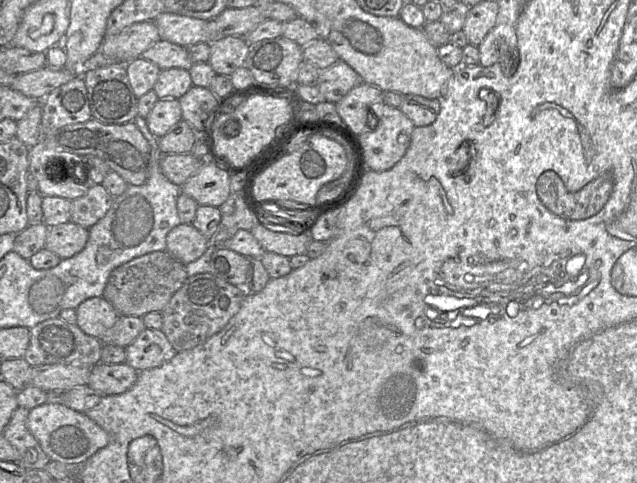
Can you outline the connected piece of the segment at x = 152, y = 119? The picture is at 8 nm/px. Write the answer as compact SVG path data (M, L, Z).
M158 99L146 118L146 124L150 132L159 139L166 135L181 120L182 109L179 99Z

